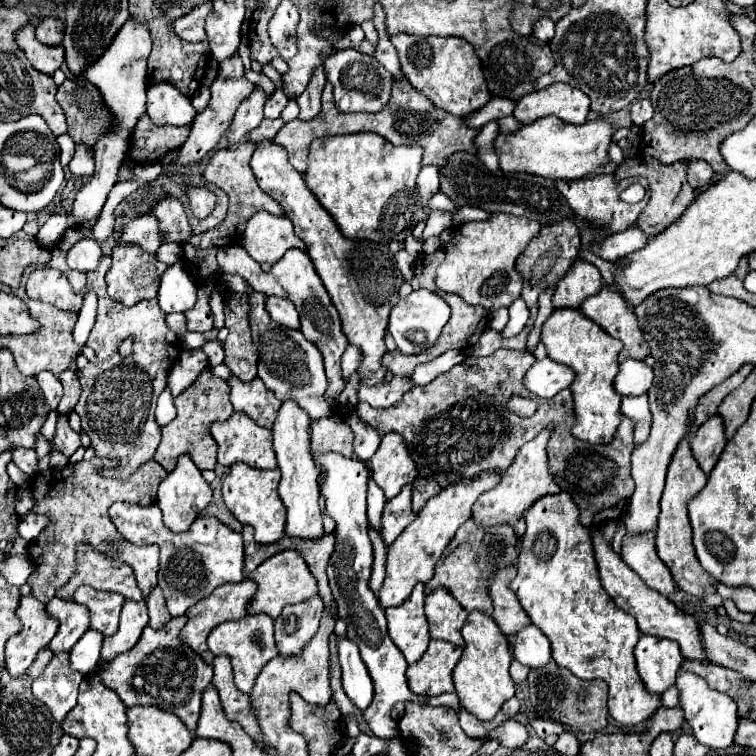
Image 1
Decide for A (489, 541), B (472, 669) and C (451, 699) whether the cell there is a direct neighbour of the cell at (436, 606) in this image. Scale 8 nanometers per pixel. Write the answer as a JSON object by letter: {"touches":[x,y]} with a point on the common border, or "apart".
{"A":{"touches":[452,597]},"B":{"touches":[460,630]},"C":"apart"}

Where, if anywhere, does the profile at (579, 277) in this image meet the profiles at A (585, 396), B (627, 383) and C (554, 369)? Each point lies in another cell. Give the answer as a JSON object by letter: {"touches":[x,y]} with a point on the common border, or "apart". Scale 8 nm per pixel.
{"A":{"touches":[566,307]},"B":"apart","C":"apart"}

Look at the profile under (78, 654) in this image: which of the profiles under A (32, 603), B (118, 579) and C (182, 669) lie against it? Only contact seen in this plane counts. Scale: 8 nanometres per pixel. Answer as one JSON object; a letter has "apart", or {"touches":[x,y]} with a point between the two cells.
{"A":"apart","B":"apart","C":{"touches":[95,666]}}

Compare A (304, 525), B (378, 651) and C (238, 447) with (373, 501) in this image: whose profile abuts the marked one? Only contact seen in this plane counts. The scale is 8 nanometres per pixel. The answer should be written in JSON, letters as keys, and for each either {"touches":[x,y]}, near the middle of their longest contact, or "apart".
{"A":"apart","B":{"touches":[366,498]},"C":"apart"}

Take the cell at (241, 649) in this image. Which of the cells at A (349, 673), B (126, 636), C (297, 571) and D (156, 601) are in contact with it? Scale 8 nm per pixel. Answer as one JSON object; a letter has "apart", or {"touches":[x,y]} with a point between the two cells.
{"A":"apart","B":"apart","C":{"touches":[261,612]},"D":"apart"}

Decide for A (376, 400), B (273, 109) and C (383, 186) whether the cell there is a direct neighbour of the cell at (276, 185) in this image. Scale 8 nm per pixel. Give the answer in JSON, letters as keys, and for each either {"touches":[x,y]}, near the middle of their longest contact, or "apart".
{"A":{"touches":[371,385]},"B":"apart","C":{"touches":[335,220]}}

